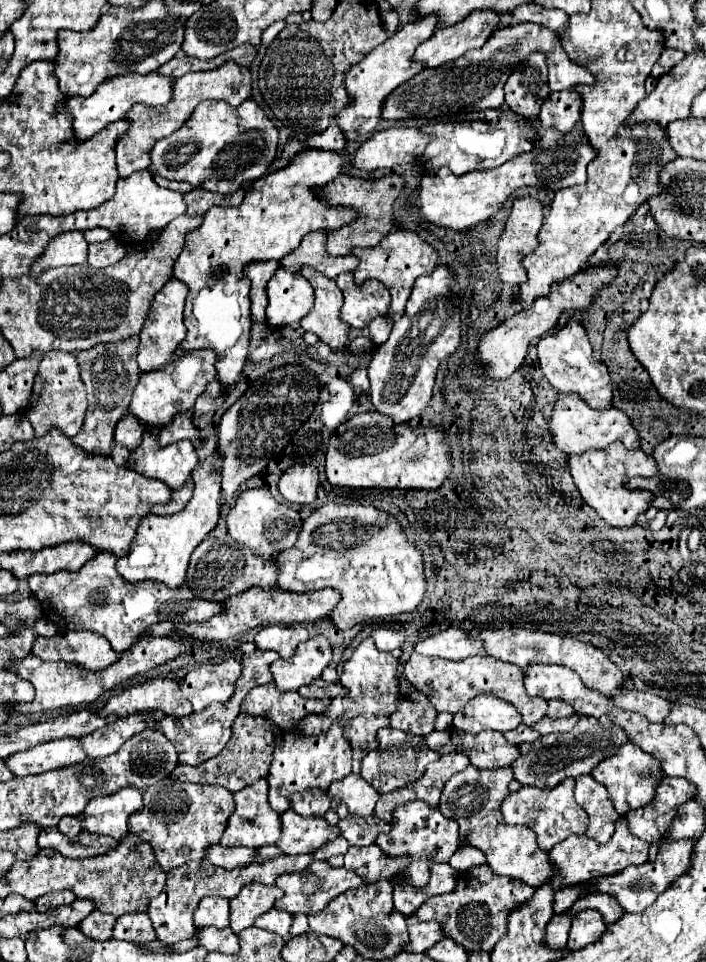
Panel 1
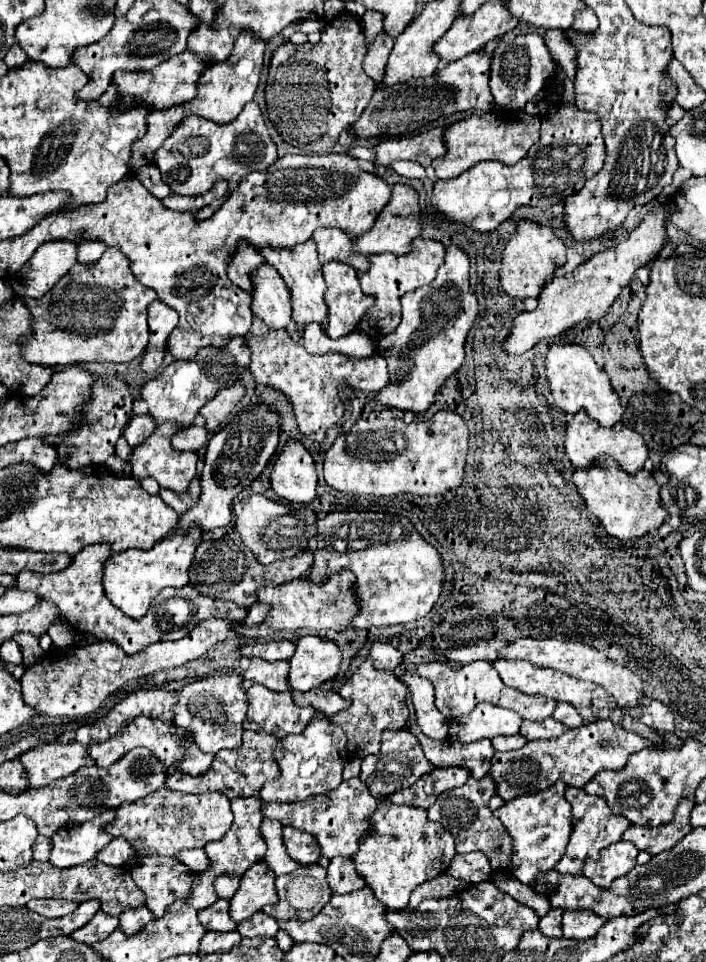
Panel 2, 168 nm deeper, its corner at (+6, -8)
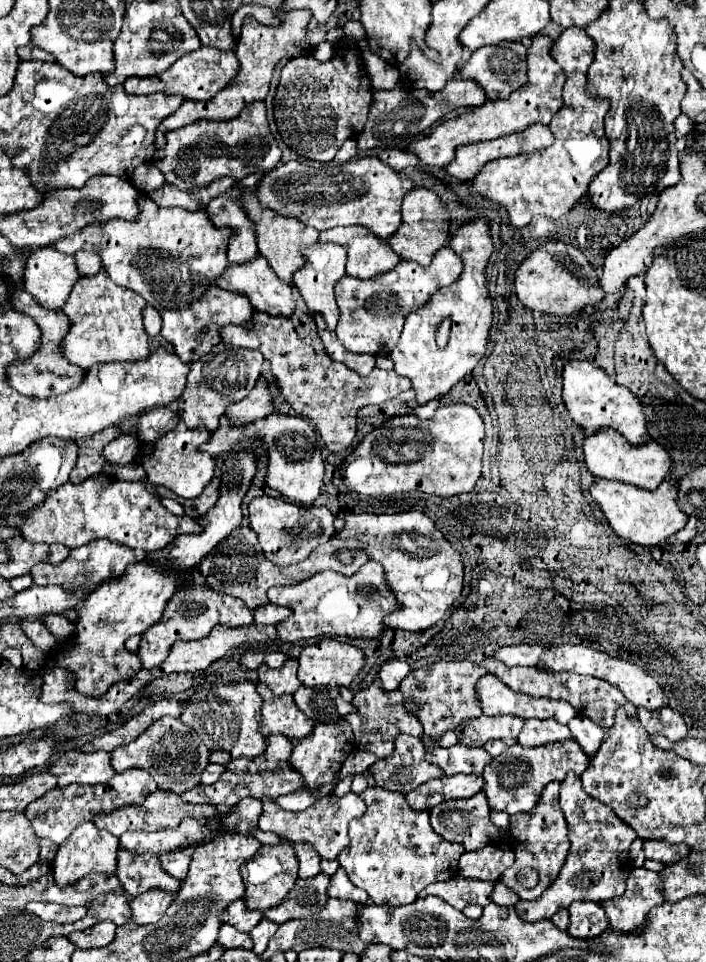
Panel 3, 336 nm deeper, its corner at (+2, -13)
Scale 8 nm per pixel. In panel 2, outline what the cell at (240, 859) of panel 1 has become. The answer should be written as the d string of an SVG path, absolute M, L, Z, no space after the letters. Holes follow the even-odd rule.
M183 850L181 852L181 862L185 862L195 872L205 872L207 868L211 868L209 866L211 862L209 862L205 850Z

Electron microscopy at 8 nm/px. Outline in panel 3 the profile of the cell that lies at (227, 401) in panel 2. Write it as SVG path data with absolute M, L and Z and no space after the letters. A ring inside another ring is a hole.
M259 377L253 391L243 401L233 403L233 407L229 407L227 419L233 425L245 425L245 423L263 419L265 415L269 415L273 411L275 411L275 403L273 403L273 395L269 391L269 383L265 377Z

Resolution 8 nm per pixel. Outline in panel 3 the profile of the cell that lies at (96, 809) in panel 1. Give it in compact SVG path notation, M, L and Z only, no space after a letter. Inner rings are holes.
M91 821L83 823L65 843L59 845L59 851L55 855L55 865L53 865L53 879L59 887L67 887L77 883L79 879L91 875L91 873L115 873L117 869L117 845L119 839L115 835L109 835L109 831L97 829Z

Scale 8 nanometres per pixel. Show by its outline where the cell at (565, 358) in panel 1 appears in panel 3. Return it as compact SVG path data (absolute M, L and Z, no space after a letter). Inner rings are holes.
M569 361L563 369L563 401L571 419L585 431L597 433L601 429L615 429L629 443L641 445L647 437L647 419L641 399L629 389L617 385L609 375L589 361Z

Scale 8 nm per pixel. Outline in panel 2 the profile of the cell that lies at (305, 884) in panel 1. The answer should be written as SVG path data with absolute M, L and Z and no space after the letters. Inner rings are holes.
M319 864L277 876L275 886L279 902L269 912L275 920L311 920L333 896L327 874Z

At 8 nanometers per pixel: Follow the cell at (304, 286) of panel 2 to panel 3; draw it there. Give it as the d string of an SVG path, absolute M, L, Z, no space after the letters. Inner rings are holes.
M247 187L247 189L241 189L241 207L243 211L247 213L247 217L253 221L255 225L255 235L257 235L257 249L259 249L259 255L263 255L271 269L281 277L285 279L287 283L293 281L293 273L301 267L303 259L301 259L301 247L307 247L307 245L313 245L317 239L319 239L319 231L313 229L313 227L307 227L303 225L299 219L295 217L283 217L279 215L277 211L261 205L261 201L255 197L255 187Z

